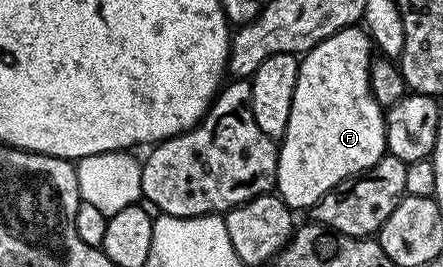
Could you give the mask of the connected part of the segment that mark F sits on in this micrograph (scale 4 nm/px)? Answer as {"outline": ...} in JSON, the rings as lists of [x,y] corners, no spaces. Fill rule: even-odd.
{"outline":[[[360,25],[348,26],[335,36],[327,36],[300,59],[297,67],[295,96],[291,100],[291,116],[287,120],[285,137],[280,139],[277,152],[276,193],[291,208],[311,208],[335,184],[351,175],[371,168],[385,157],[385,116],[383,107],[373,98],[369,87],[369,64],[375,47]]]}

